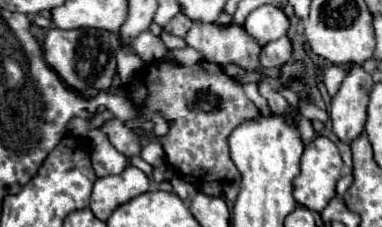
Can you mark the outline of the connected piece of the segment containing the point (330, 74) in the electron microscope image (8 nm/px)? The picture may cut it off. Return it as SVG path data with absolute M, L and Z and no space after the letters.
M332 65L330 69L324 71L324 85L326 85L326 91L328 91L330 97L336 97L336 91L340 89L344 75L346 75L346 69L338 67L338 65Z

